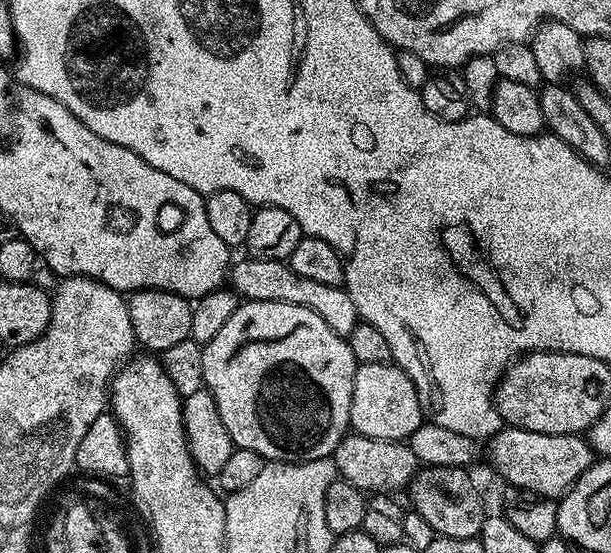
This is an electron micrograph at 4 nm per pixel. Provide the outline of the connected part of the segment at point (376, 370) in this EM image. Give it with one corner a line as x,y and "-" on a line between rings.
360,363
356,369
356,377
352,381
352,405
350,406
350,427
353,434
372,437
373,439
397,439
399,441
409,440
416,429
424,421
420,397
416,393
416,385
404,373
404,369
397,363

